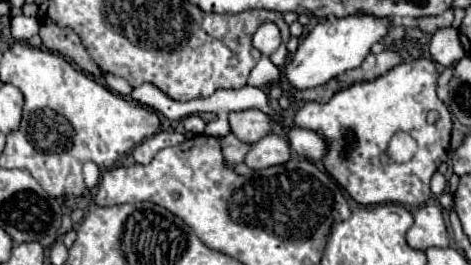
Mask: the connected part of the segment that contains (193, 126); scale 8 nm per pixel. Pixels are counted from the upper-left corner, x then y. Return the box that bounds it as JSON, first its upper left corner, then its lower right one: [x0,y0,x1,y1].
[182,115,206,134]

